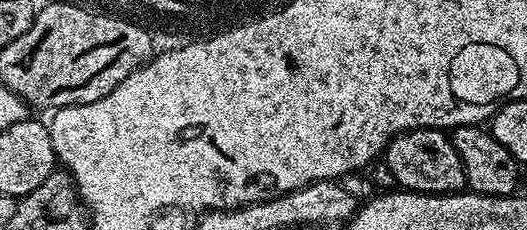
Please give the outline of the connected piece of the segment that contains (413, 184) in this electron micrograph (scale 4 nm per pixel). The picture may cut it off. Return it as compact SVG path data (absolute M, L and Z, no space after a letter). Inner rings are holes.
M408 130L390 140L384 162L402 190L412 190L415 194L456 194L466 189L463 160L459 160L453 139L444 130Z

